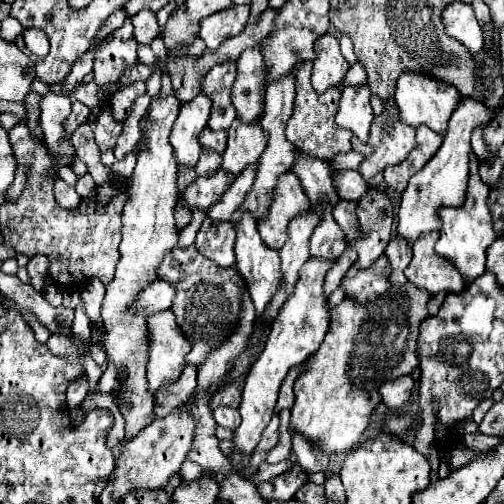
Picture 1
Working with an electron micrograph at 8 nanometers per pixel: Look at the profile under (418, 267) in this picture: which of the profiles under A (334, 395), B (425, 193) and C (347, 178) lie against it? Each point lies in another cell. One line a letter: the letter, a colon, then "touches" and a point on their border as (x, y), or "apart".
A: touches (420, 287)
B: touches (425, 233)
C: apart

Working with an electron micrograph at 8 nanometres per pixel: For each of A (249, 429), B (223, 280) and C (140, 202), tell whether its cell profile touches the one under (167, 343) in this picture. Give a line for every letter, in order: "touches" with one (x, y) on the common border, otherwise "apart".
A: apart
B: touches (182, 333)
C: touches (145, 372)

